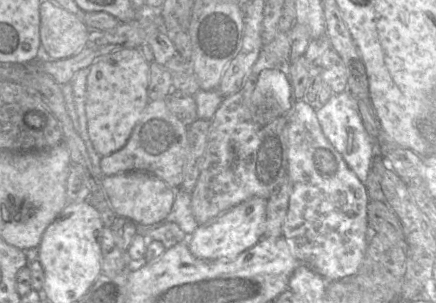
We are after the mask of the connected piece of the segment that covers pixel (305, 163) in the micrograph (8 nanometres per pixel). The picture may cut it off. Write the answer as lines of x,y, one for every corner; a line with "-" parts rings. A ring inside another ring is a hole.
305,100
294,101
284,137
291,193
282,237
300,265
307,266
326,282
349,280
362,266
368,245
366,187
325,138
315,108

